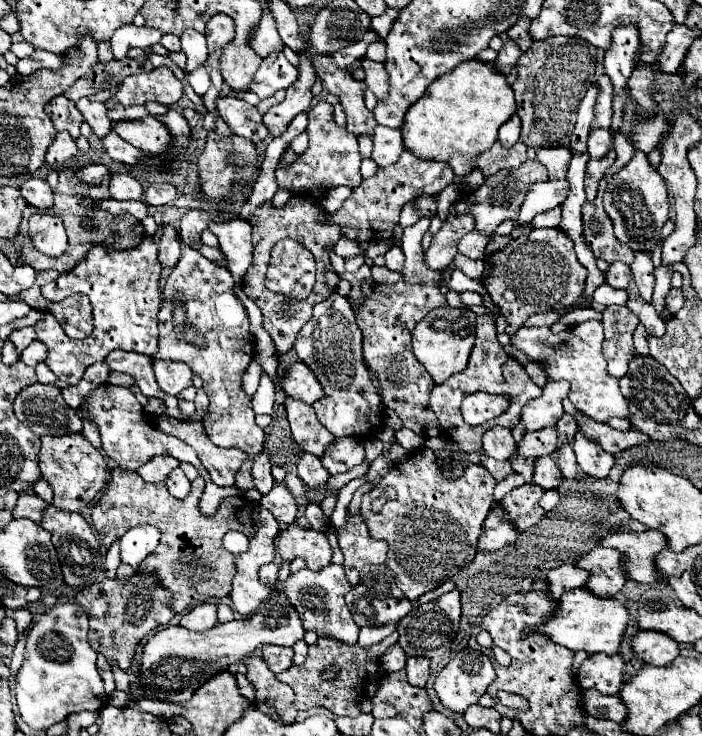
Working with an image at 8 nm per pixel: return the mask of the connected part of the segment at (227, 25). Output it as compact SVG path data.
M214 15L210 21L208 21L208 27L206 27L206 39L208 39L208 49L210 49L210 57L206 61L206 71L210 73L212 77L212 87L210 91L202 97L204 99L204 105L208 109L206 117L204 117L204 127L208 133L212 133L212 127L214 127L214 117L216 117L216 99L218 99L218 91L224 83L222 75L220 75L220 53L222 53L222 47L226 43L230 43L234 37L234 21L230 21L230 17L226 15Z

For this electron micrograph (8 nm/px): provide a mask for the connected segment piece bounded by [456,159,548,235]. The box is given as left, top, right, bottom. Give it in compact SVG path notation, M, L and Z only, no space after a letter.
M528 159L518 169L512 169L512 171L510 169L502 169L496 175L488 177L476 191L470 193L470 199L468 201L458 201L456 203L456 209L458 211L470 209L472 215L474 215L474 219L476 219L476 231L492 235L494 229L502 221L506 221L506 219L510 219L514 223L518 221L518 213L520 213L520 205L524 201L524 195L530 189L530 185L534 185L536 181L548 181L548 171L546 171L546 167L540 161Z

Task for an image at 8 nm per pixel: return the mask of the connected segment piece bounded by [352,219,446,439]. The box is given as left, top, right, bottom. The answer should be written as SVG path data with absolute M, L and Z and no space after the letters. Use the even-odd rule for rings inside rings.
M420 219L416 225L404 229L402 237L402 251L406 255L406 263L402 267L402 281L394 285L372 285L372 295L362 295L362 303L352 303L356 313L356 323L364 335L364 361L368 371L378 377L380 395L388 409L392 409L400 419L402 425L412 429L420 437L438 437L440 425L434 411L428 407L428 397L434 387L434 381L426 373L424 365L418 363L412 351L412 329L418 321L422 321L428 311L446 305L446 297L440 293L440 273L432 271L424 263L422 255L422 235L428 231L430 219ZM404 279L414 279L408 283Z

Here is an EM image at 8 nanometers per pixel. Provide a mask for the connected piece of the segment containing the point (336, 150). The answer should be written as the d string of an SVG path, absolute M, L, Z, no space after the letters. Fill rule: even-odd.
M320 101L308 111L308 137L310 137L310 147L304 151L304 155L290 167L278 167L276 169L276 179L280 189L288 189L296 195L308 195L316 187L330 189L338 185L346 185L356 189L362 183L360 175L360 151L358 151L358 141L354 133L348 133L346 127L336 125L334 121L334 109L330 103Z

